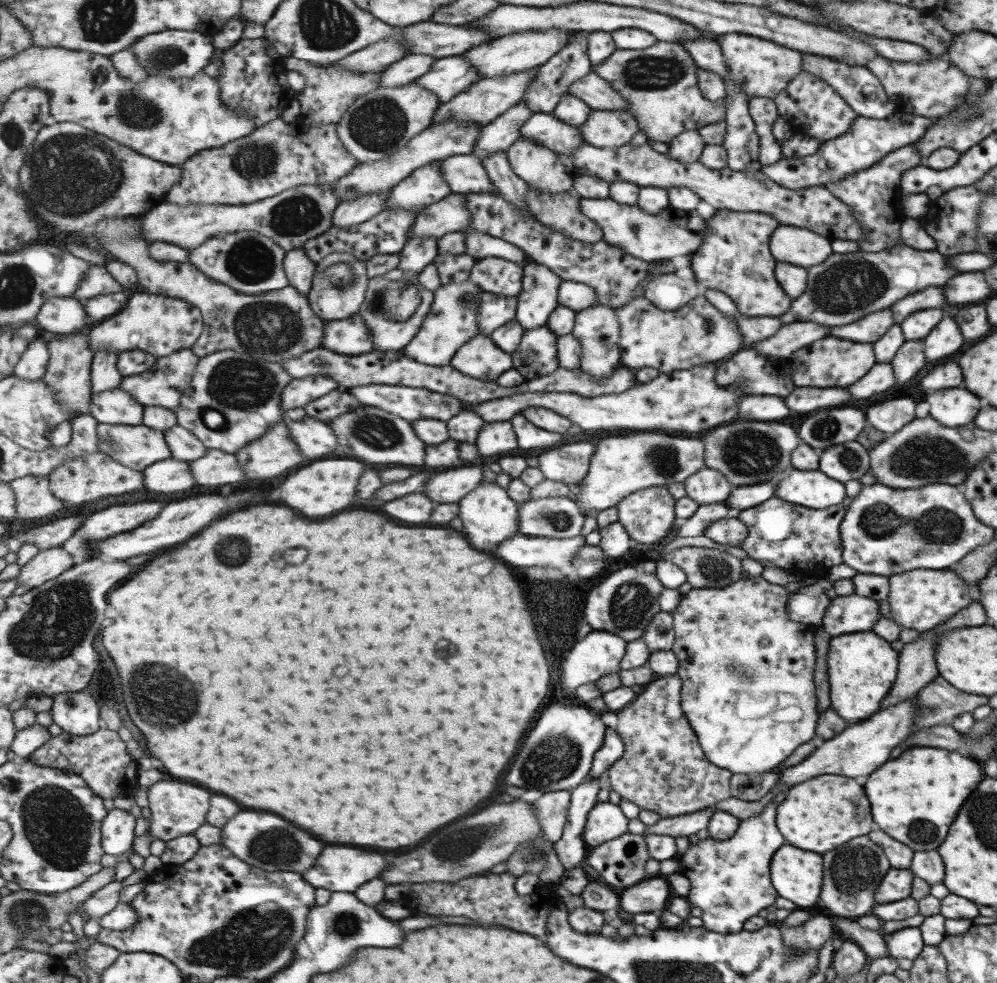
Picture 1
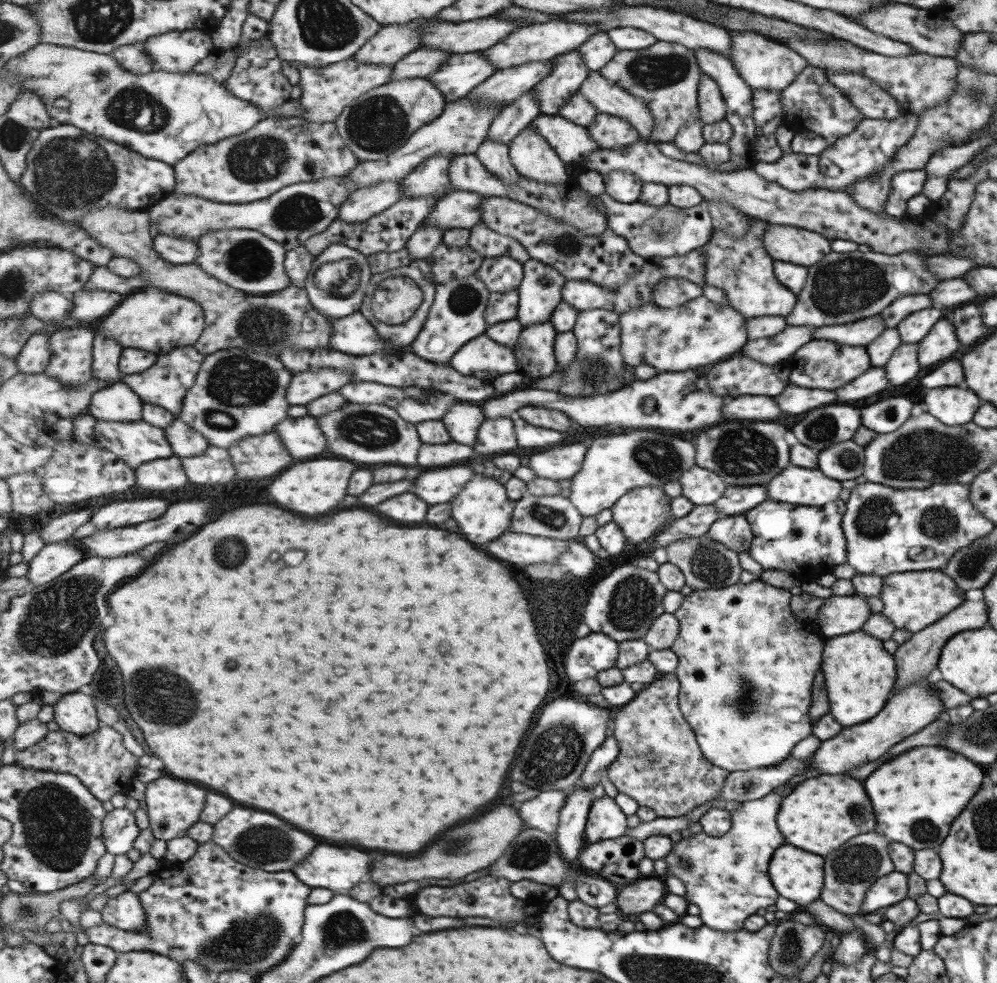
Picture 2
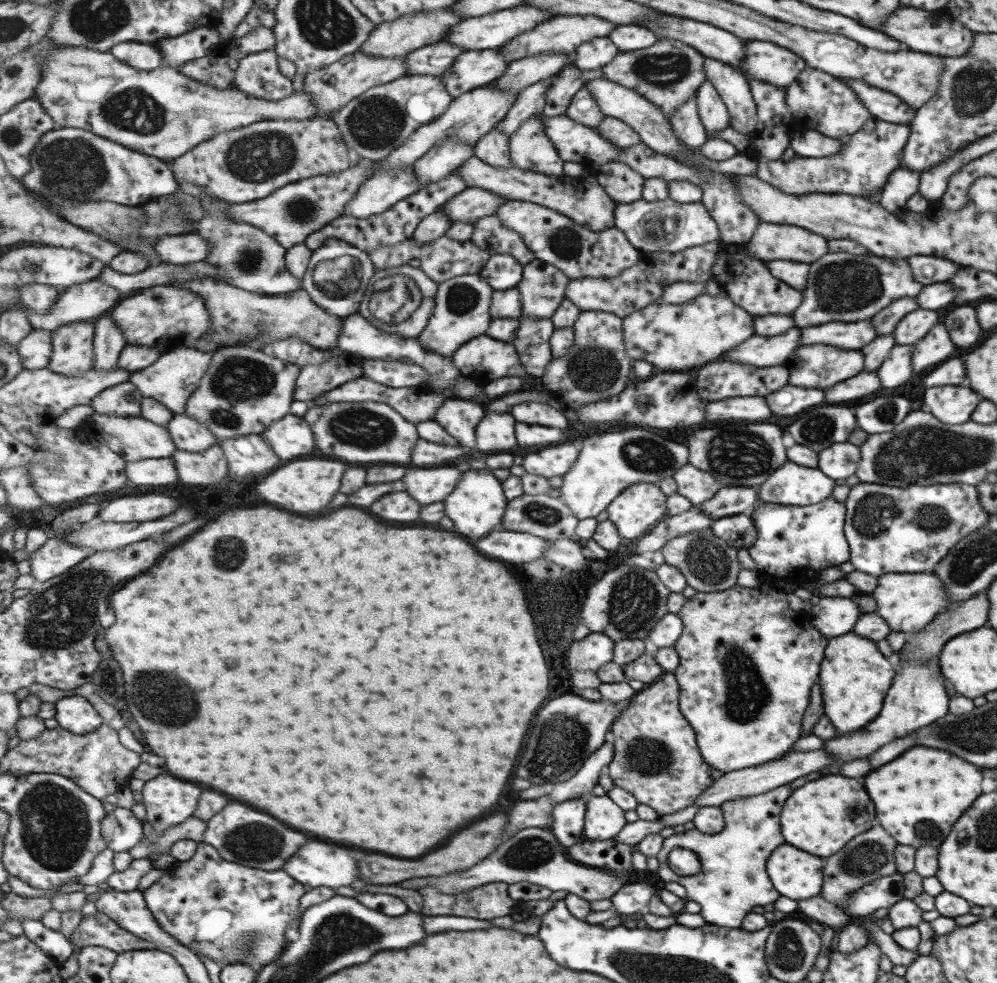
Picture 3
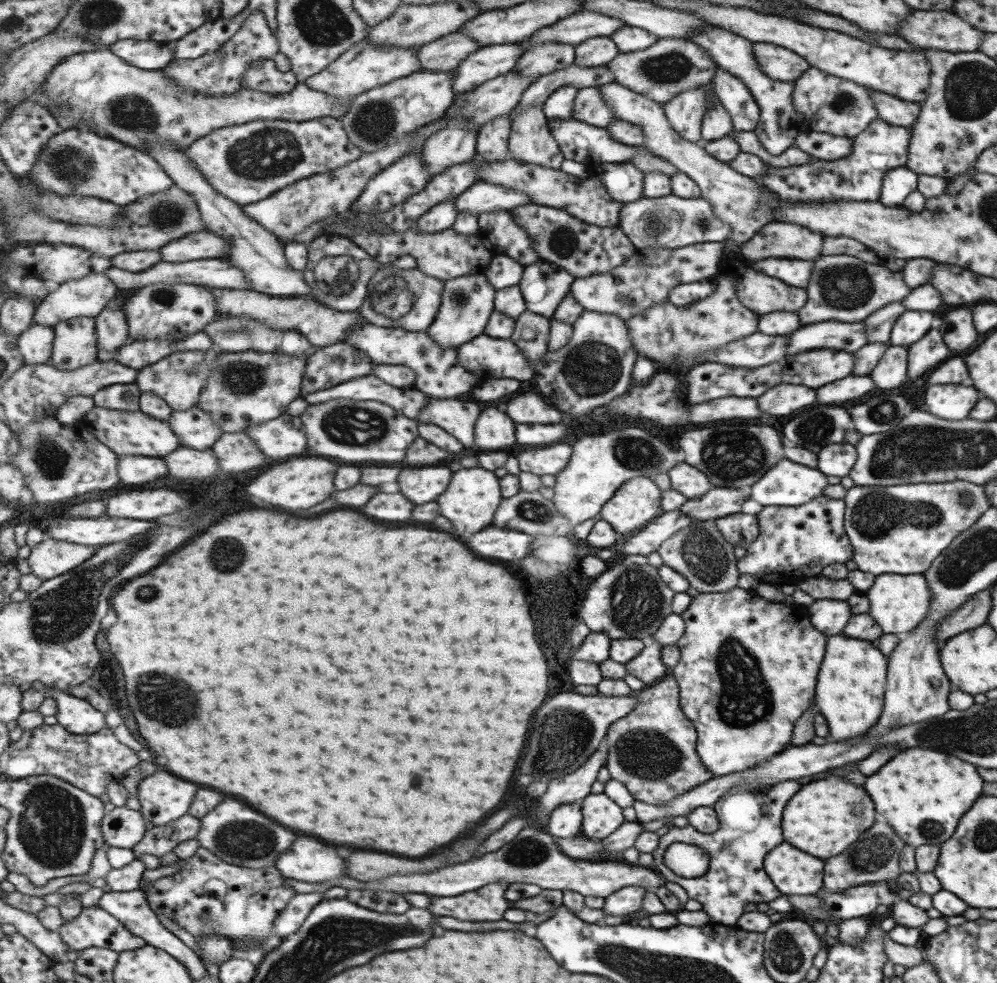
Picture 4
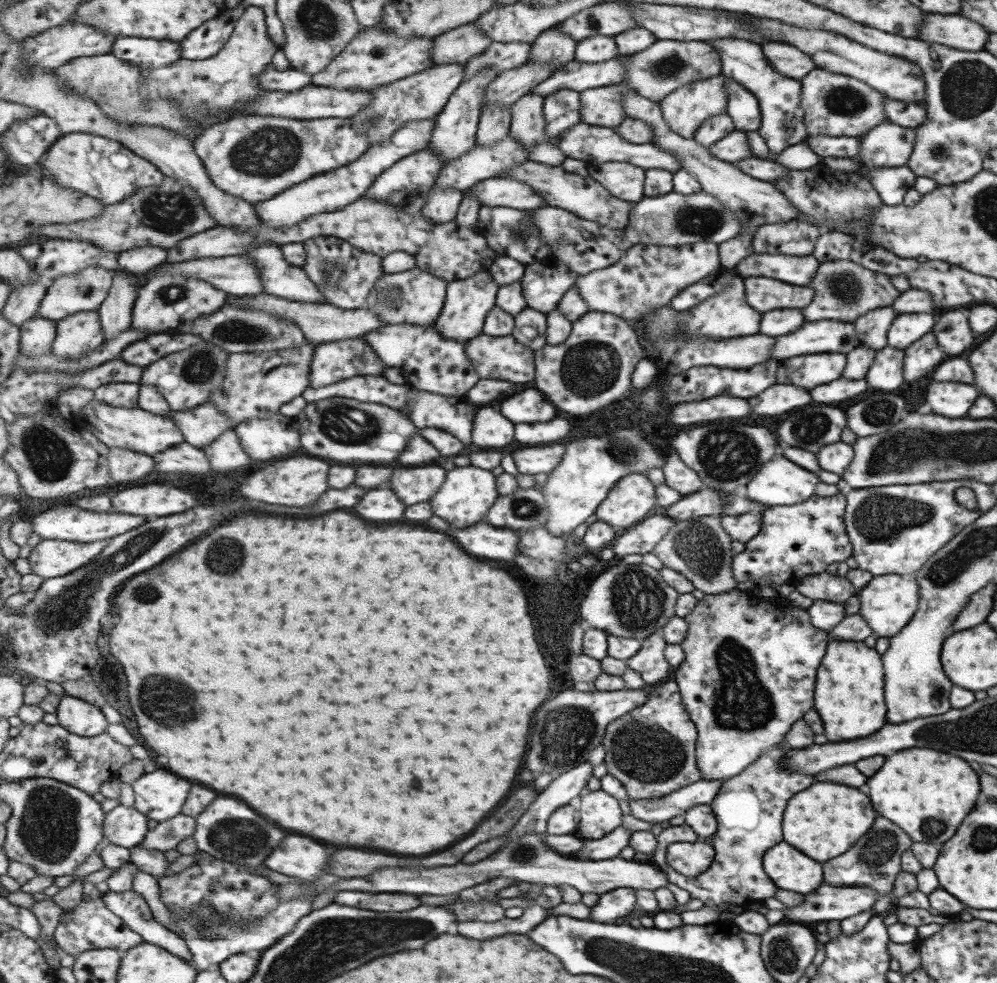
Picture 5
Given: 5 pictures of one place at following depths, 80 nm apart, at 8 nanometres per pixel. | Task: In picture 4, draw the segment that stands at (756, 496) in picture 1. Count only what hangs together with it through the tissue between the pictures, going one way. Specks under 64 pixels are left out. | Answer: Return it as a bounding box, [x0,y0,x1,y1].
[679,487,747,521]

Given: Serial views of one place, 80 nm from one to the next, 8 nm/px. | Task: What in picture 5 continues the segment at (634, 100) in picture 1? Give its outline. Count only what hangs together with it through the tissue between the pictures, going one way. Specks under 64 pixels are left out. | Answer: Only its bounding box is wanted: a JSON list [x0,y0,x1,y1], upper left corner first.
[624,39,721,102]

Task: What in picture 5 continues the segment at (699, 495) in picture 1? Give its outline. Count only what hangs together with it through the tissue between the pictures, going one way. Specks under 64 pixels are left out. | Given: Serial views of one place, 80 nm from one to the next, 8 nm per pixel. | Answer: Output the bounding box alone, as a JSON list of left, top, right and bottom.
[662,452,703,497]

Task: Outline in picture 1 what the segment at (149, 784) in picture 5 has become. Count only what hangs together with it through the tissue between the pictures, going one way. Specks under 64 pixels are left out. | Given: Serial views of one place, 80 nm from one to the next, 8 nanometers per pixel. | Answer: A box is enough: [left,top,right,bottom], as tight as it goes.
[147,780,211,841]

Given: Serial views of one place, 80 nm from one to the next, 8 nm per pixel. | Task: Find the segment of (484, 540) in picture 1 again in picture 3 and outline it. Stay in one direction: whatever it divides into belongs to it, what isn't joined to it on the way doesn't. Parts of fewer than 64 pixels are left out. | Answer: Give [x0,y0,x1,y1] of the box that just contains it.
[447,470,508,540]

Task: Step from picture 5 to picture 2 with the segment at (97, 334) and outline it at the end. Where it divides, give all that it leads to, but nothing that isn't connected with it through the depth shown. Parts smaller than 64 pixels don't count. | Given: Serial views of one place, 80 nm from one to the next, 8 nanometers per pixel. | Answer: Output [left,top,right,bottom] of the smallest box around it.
[46,326,96,384]

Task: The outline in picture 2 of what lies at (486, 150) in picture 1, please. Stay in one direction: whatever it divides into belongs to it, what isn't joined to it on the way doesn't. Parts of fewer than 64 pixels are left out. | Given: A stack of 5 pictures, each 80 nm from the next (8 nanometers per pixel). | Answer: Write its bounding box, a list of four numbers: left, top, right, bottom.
[487,90,542,145]

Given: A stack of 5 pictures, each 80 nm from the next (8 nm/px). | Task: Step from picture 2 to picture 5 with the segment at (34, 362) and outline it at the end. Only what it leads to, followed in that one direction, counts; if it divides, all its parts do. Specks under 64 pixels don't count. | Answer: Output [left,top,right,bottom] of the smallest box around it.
[20,315,58,356]

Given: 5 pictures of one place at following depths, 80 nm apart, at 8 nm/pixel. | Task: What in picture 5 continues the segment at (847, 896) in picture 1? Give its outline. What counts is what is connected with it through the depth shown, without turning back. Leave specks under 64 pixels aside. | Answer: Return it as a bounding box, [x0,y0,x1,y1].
[823,818,911,912]

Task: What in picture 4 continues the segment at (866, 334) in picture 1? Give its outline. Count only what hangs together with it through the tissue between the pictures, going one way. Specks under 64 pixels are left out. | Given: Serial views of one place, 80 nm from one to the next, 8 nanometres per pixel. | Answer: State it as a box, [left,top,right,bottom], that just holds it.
[785,322,867,354]

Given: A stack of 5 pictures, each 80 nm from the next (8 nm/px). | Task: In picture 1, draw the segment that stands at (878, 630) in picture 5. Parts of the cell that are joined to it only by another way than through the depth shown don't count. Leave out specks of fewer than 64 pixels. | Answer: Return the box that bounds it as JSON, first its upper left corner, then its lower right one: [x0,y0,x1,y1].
[885,569,971,633]

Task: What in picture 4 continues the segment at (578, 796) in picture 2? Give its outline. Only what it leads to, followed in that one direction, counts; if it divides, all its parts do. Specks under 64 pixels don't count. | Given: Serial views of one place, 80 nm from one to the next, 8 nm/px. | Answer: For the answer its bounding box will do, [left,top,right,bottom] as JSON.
[547,802,584,838]

